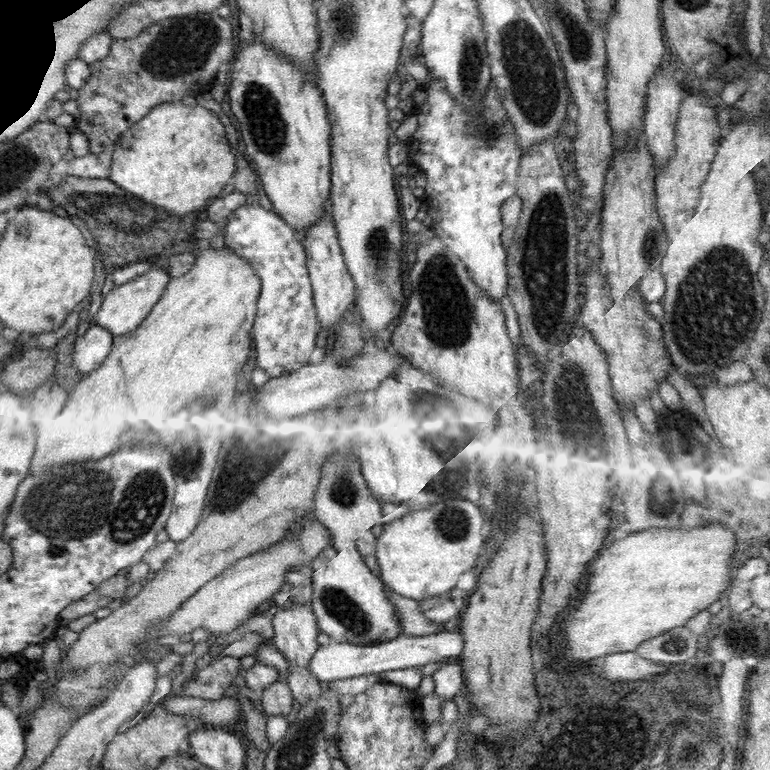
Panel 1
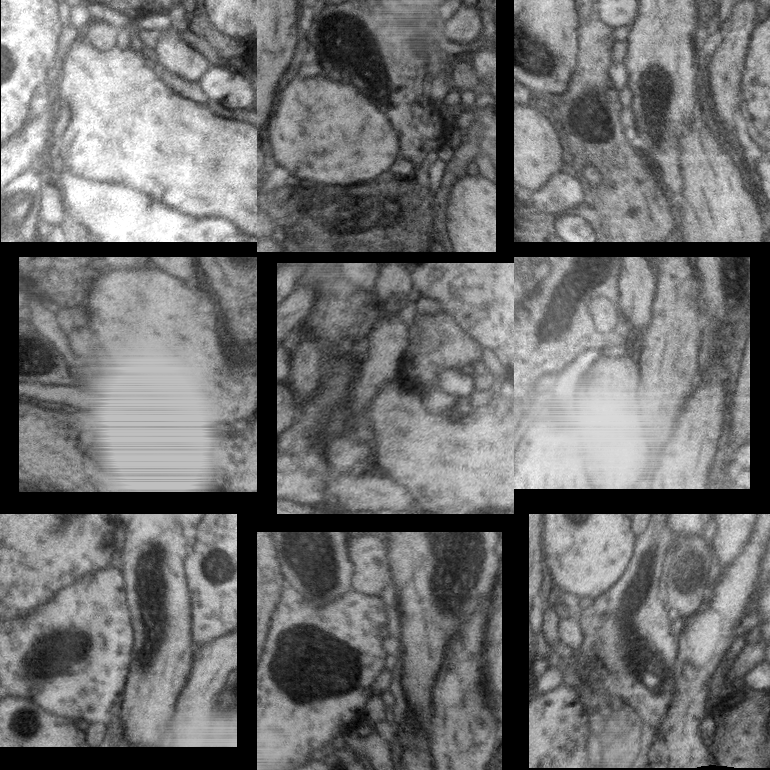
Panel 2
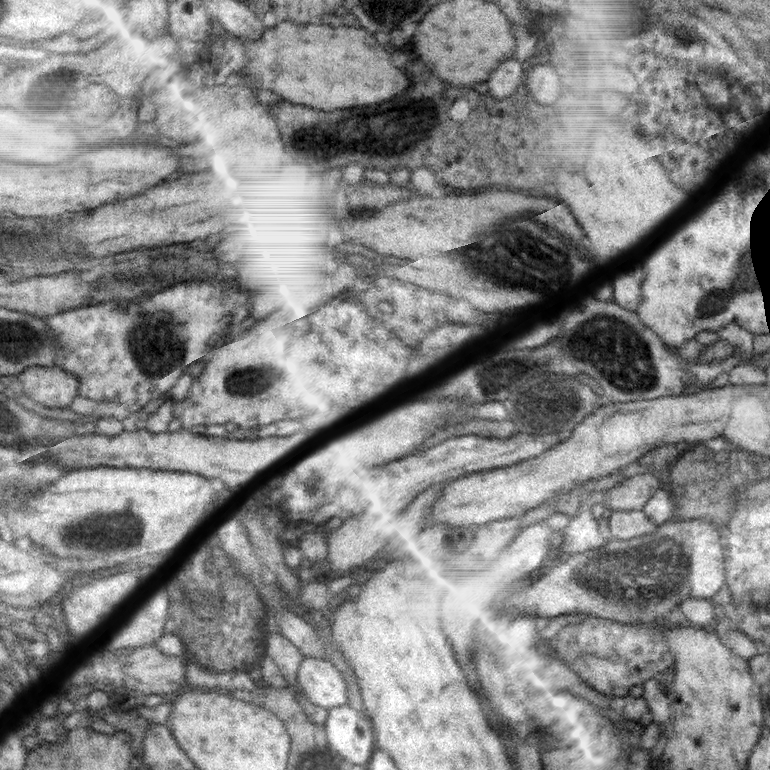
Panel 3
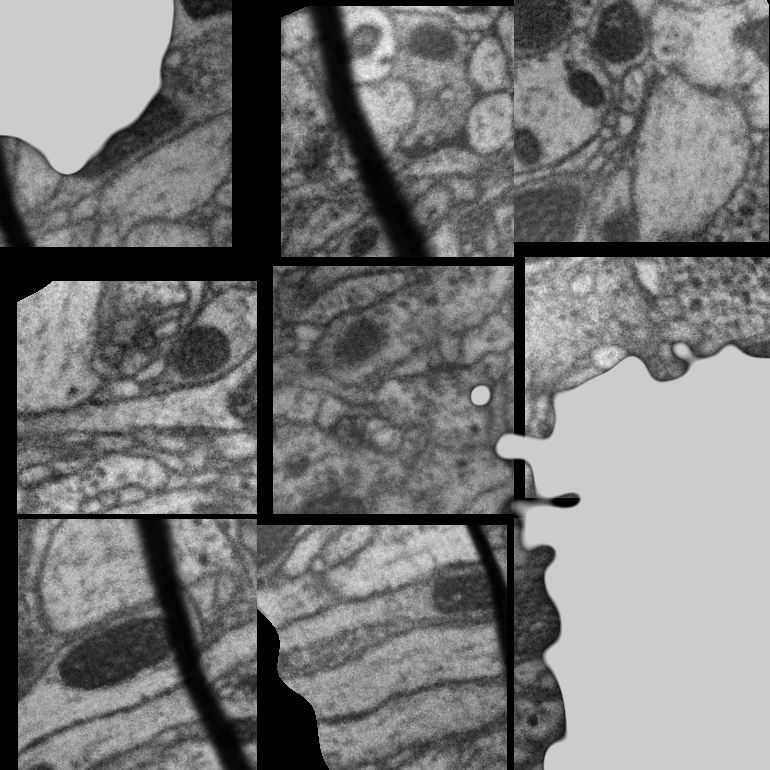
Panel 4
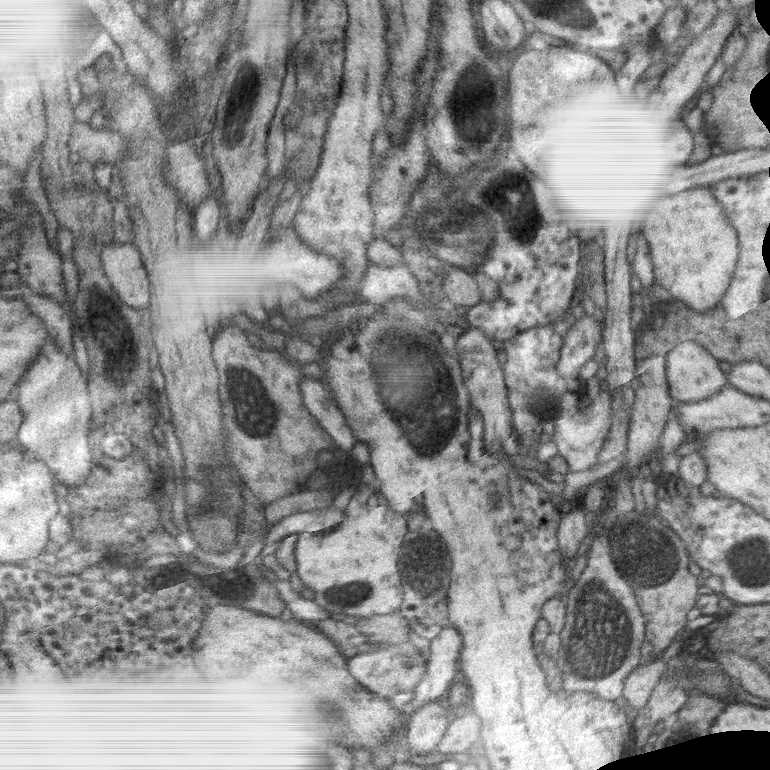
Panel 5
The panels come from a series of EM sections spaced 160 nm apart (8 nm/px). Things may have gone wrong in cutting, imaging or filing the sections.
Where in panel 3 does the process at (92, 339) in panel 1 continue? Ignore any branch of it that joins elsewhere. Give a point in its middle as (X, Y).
(350, 733)

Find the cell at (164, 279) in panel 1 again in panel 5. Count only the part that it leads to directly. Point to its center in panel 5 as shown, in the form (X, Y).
(692, 371)

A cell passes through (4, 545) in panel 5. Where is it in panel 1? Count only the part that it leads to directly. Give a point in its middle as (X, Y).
(749, 423)

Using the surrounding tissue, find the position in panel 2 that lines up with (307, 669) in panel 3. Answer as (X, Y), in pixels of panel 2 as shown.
(170, 53)

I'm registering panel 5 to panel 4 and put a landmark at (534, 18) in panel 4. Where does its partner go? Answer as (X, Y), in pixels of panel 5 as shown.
(433, 564)

